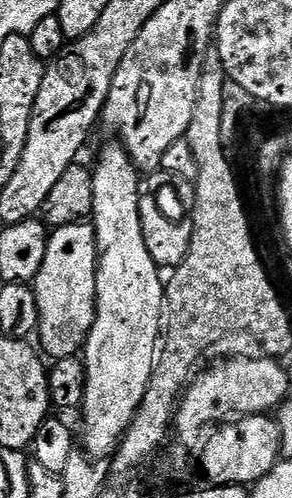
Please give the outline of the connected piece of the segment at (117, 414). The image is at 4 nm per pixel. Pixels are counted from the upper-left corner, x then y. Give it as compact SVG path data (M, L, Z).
M112 142L98 153L97 167L92 168L93 184L95 185L95 205L93 206L91 222L93 228L97 230L97 312L95 313L93 328L83 348L83 358L87 369L87 389L85 390L85 402L83 404L83 412L85 411L85 444L83 444L83 450L90 457L98 457L97 455L112 456L120 445L128 426L131 425L131 421L135 417L135 413L143 399L143 393L147 391L147 385L153 376L153 365L159 354L159 340L163 335L163 312L165 309L163 275L155 265L155 261L151 261L151 253L147 253L147 245L143 242L143 229L139 229L139 205L143 194L141 183L137 180L139 172L136 165L133 164L133 158L125 152L120 142Z

